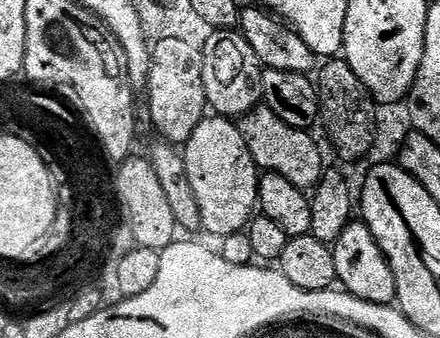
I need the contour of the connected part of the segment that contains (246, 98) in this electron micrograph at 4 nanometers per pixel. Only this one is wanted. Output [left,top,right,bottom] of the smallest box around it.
[202,30,262,118]

